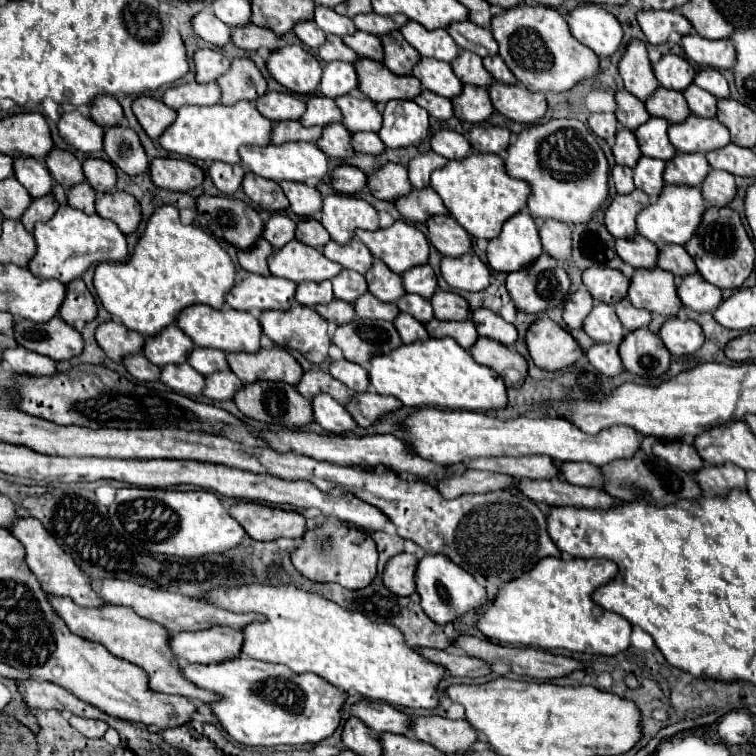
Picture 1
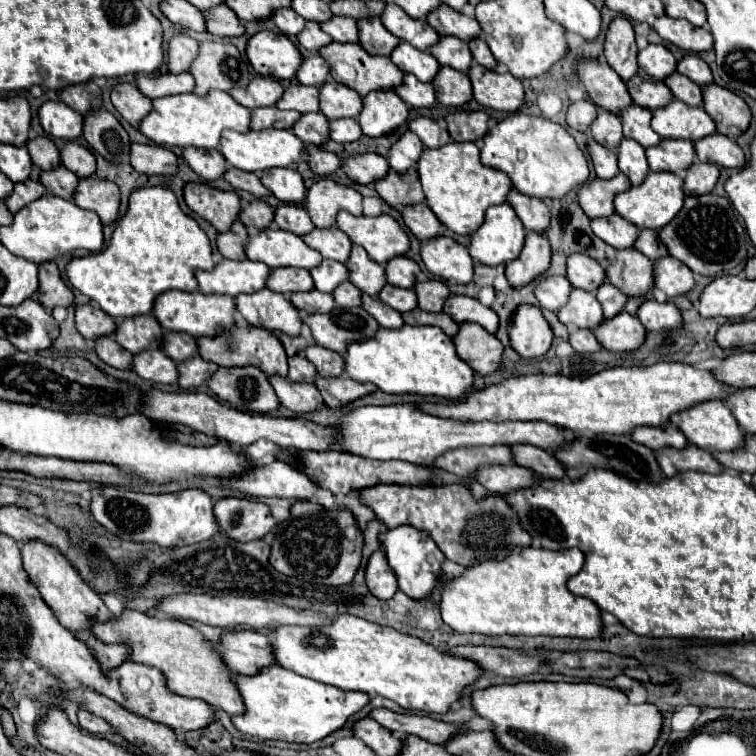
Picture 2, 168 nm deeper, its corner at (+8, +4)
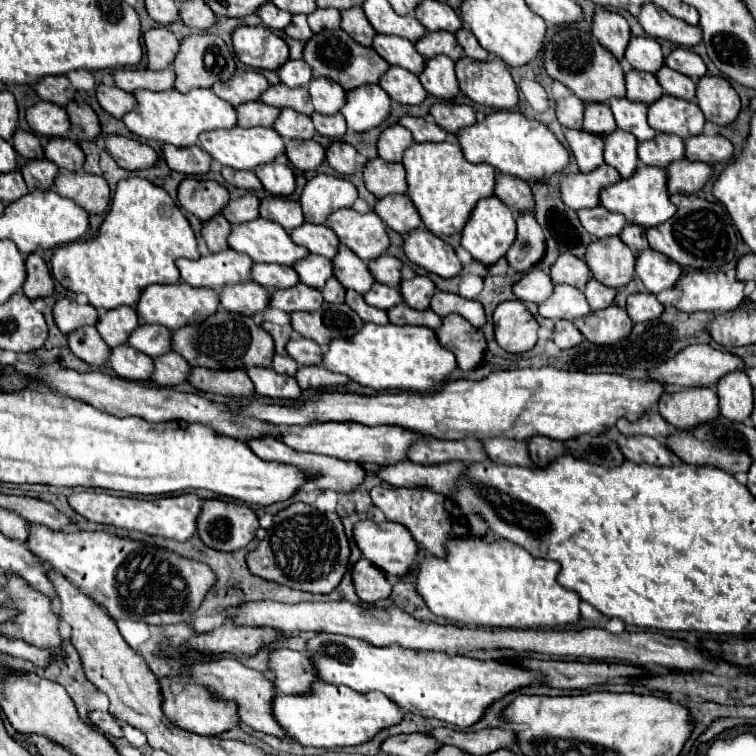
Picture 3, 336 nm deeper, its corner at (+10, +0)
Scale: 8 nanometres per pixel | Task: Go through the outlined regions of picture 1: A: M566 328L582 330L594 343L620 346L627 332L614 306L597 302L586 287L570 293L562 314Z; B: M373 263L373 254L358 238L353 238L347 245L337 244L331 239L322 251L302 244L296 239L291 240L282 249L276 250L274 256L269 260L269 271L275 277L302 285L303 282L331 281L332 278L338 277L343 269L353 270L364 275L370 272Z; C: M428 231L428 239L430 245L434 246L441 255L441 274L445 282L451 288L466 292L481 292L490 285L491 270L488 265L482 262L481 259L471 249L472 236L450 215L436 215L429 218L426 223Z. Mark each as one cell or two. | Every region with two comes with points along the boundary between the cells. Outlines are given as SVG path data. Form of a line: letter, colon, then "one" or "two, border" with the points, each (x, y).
A: two, border (597, 302), (583, 321), (583, 328)
B: two, border (322, 251), (325, 256), (344, 268)
C: two, border (472, 251), (457, 257), (451, 258), (448, 255), (442, 257)

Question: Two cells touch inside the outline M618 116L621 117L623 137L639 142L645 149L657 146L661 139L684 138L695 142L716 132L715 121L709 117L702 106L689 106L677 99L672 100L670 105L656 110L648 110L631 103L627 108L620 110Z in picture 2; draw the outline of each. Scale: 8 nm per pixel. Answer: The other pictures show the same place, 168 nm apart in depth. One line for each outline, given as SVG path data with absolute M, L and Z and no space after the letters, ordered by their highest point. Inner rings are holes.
M677 99L652 110L650 123L662 139L684 138L695 142L716 132L715 121L702 106L689 106Z
M631 103L627 108L620 110L623 137L639 142L643 148L657 146L661 139L651 127L652 110Z

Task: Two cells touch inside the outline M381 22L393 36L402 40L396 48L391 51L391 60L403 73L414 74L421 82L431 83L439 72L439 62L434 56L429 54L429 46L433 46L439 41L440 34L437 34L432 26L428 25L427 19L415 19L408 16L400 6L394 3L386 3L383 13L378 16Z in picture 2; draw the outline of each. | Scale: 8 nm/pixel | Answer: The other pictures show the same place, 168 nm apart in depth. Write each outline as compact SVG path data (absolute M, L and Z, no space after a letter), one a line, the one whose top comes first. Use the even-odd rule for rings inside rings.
M386 3L378 18L393 36L419 50L428 51L429 46L439 41L440 34L428 25L427 19L411 18L397 4Z
M401 41L391 51L391 60L403 73L414 74L421 82L431 83L439 72L439 62L429 51L414 48L412 44Z

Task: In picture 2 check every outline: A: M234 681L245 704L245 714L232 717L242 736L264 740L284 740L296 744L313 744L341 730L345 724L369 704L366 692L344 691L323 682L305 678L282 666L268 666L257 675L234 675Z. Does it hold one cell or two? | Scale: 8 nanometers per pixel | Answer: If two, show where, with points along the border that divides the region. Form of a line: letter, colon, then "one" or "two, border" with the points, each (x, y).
A: one

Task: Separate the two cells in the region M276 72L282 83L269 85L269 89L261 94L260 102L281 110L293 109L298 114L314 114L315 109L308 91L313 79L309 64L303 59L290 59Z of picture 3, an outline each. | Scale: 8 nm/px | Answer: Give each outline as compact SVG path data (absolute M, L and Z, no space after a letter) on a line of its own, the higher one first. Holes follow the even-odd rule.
M303 59L289 60L276 71L280 81L290 88L308 87L313 79L309 64Z
M283 83L269 85L269 89L261 94L260 102L281 110L293 109L298 114L307 116L315 112L308 87L290 88Z

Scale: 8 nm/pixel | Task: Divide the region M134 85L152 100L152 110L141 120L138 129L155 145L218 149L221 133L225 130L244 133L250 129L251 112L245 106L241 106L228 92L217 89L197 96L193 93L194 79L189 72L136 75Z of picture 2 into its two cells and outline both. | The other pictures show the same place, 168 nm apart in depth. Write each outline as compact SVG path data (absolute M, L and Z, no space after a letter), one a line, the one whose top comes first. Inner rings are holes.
M189 72L163 75L136 75L137 89L152 101L154 98L193 92L194 79Z
M210 90L204 96L193 92L154 98L152 110L141 120L138 129L155 145L179 146L212 150L218 149L221 133L225 130L247 132L250 129L251 112L234 100L228 92Z

